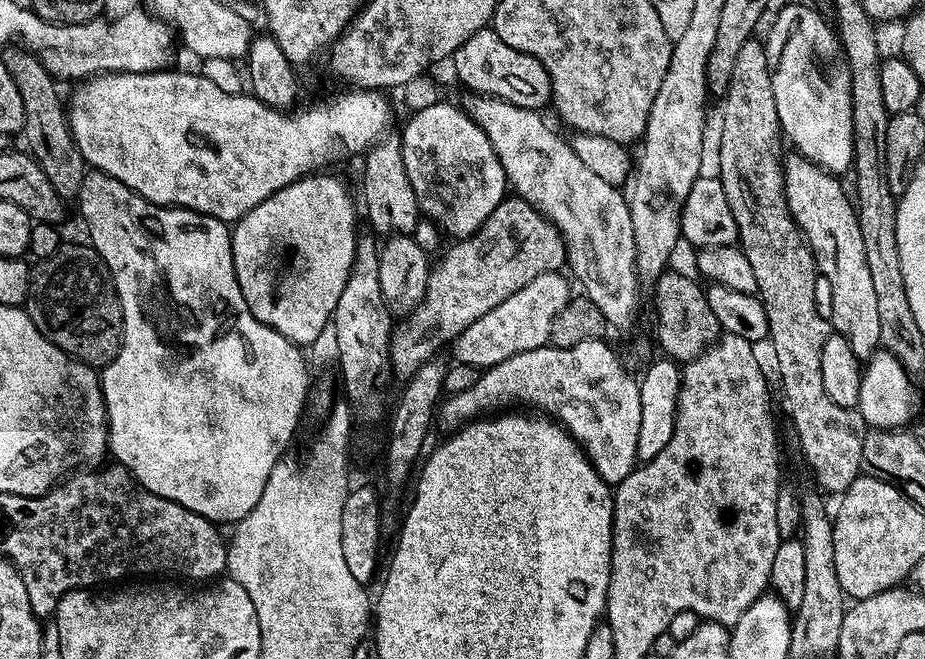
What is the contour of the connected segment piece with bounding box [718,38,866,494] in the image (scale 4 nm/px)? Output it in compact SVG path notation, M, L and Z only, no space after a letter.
M756 38L747 40L742 46L742 50L738 50L738 59L734 62L734 74L730 78L727 89L722 96L722 99L724 99L724 117L720 120L720 172L718 171L718 179L726 190L726 202L730 202L730 210L734 210L734 222L738 222L738 226L740 227L738 247L746 254L746 258L750 258L750 267L754 270L756 292L759 295L760 301L764 304L766 318L768 319L768 340L770 341L770 345L772 344L773 354L776 355L776 368L780 371L780 384L784 387L784 404L788 407L788 416L792 419L793 426L796 427L796 440L800 443L800 452L804 455L805 462L812 467L812 472L816 475L817 482L821 484L819 487L825 493L836 492L835 494L843 494L856 481L856 477L861 475L864 466L862 462L862 442L864 441L866 425L859 407L847 408L846 406L838 406L828 397L822 382L822 345L826 343L826 338L834 329L829 317L825 313L823 316L820 313L819 306L816 305L816 280L818 281L816 259L813 258L810 246L807 240L804 239L803 233L800 232L800 227L794 222L794 218L790 214L788 203L786 202L786 194L784 193L784 165L782 163L782 155L780 156L782 133L780 130L780 119L778 118L778 106L774 102L772 70L768 66L767 47L761 41L759 44L758 40Z

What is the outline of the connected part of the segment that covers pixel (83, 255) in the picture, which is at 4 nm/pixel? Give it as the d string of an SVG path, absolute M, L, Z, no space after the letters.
M65 243L60 249L56 251L50 258L39 261L32 268L32 277L30 278L30 286L28 287L28 299L26 301L26 311L28 316L34 322L34 326L38 326L38 330L41 334L47 338L50 342L54 342L54 346L61 348L67 356L71 356L73 360L80 360L84 364L90 364L93 366L103 366L110 363L112 359L118 354L120 349L120 343L124 337L124 315L122 314L122 306L120 305L120 299L116 293L116 287L112 281L112 275L110 270L106 266L106 262L99 254L96 253L95 248L84 244L68 244Z

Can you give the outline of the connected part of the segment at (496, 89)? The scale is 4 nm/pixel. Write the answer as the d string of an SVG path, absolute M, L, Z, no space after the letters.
M491 27L466 38L466 42L462 42L462 46L458 46L456 53L450 57L450 64L456 67L457 78L468 87L469 93L493 96L514 106L537 110L551 101L552 79L550 74L546 74L546 66L542 66L538 58L522 54L522 50L514 50L514 46L506 46Z

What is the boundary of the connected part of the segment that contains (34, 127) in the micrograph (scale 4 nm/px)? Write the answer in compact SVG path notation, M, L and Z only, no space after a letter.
M9 46L3 49L2 62L6 66L6 70L10 70L10 74L14 78L14 86L18 86L18 90L22 94L22 106L24 107L24 130L22 136L23 139L28 139L27 151L35 156L46 174L46 178L50 178L50 186L54 186L54 190L58 195L65 198L71 198L71 196L72 198L79 197L86 165L72 137L72 127L68 125L65 101L63 99L60 101L60 96L56 93L57 81L40 65L40 59L23 47Z

